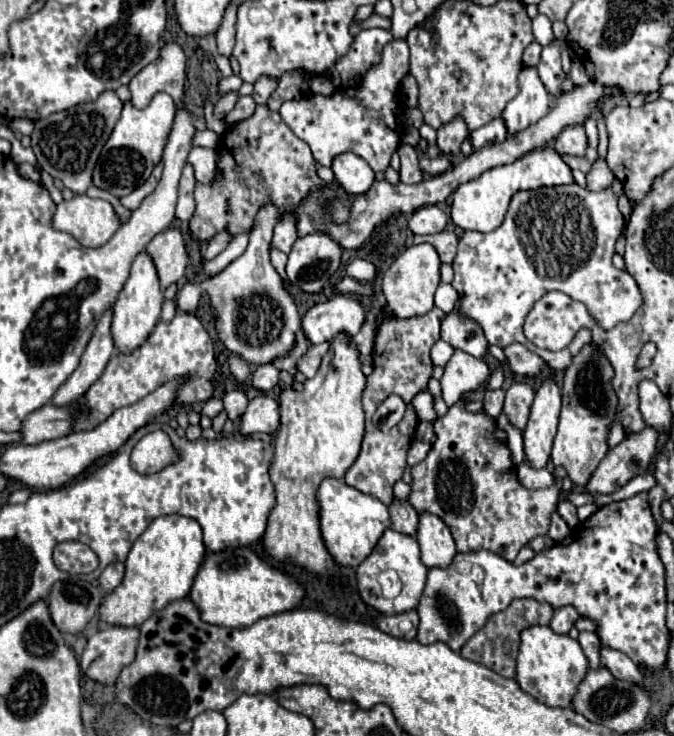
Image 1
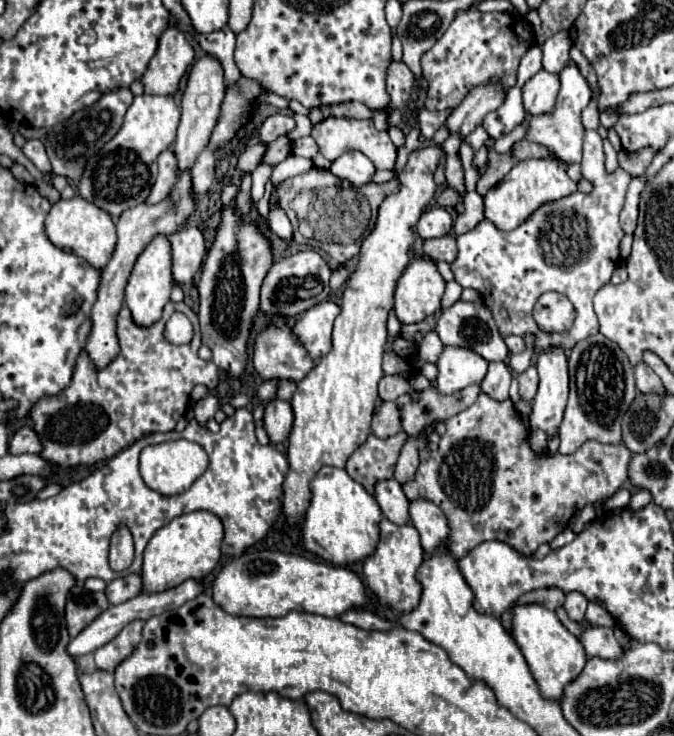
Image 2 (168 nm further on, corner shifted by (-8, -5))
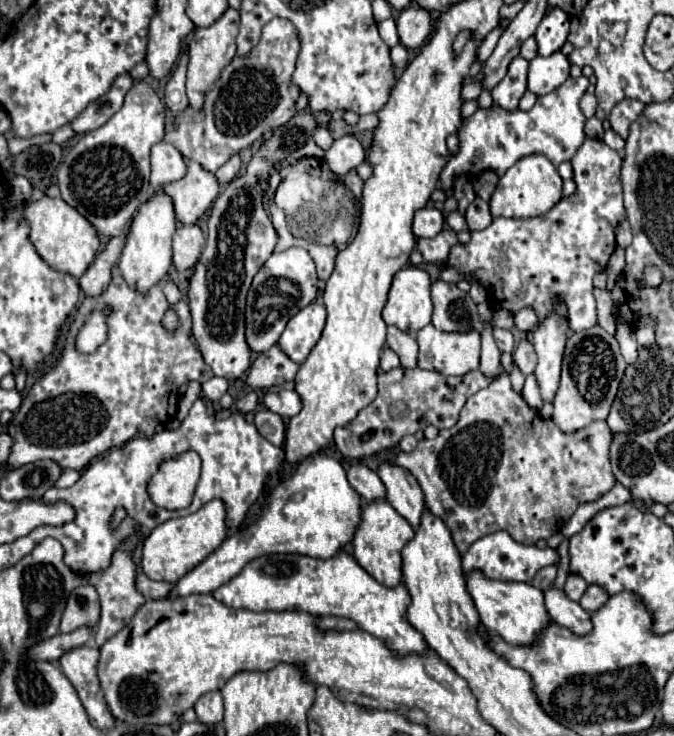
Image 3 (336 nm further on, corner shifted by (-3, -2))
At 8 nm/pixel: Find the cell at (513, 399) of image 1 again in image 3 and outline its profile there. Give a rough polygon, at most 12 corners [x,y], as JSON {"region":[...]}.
{"region":[[529,338],[515,346],[513,360],[527,376],[535,370],[537,354]]}

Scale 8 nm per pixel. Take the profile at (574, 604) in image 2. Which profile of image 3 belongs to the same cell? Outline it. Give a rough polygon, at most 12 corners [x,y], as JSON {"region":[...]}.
{"region":[[569,574],[563,590],[579,602],[587,582],[579,574]]}

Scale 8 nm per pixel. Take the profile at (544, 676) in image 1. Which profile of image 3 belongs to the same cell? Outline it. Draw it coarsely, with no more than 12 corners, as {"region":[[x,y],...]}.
{"region":[[467,572],[467,592],[489,630],[529,646],[545,626],[543,592]]}

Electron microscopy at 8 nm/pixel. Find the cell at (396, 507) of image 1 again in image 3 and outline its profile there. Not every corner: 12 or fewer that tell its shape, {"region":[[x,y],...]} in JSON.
{"region":[[353,464],[347,478],[365,498],[385,498],[385,486],[369,466]]}

